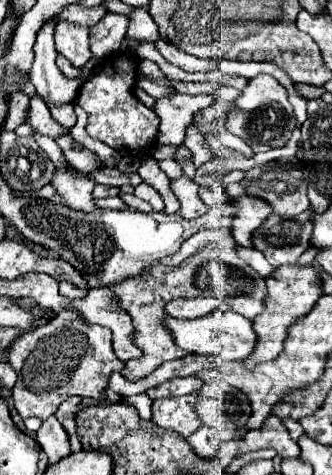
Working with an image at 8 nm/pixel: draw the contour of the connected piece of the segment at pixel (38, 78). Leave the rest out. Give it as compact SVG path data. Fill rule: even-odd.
M51 19L43 25L43 29L37 35L35 61L29 73L29 81L35 85L39 97L45 103L59 107L59 105L67 105L75 101L77 91L81 87L81 79L69 79L57 69L53 27L55 27L55 21Z

